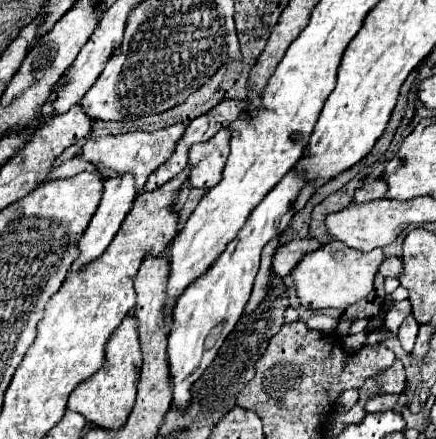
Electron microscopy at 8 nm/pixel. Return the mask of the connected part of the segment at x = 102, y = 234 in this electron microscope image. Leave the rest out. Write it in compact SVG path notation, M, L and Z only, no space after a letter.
M131 173L115 175L115 177L111 177L111 179L107 179L107 181L105 181L105 193L103 193L101 205L99 205L97 213L93 215L93 219L91 219L91 223L89 223L87 231L83 233L83 239L79 241L81 255L79 255L79 259L73 263L71 271L79 271L83 265L87 265L89 261L97 259L97 257L99 257L99 255L101 255L101 253L109 247L109 243L111 243L111 241L113 241L113 237L117 235L117 231L119 231L121 223L123 223L123 221L125 221L125 217L129 215L129 211L131 211L133 201L135 201L135 197L137 197L137 195L139 195L139 191L137 191L137 187L135 187L135 179L133 179L133 175L131 175Z

